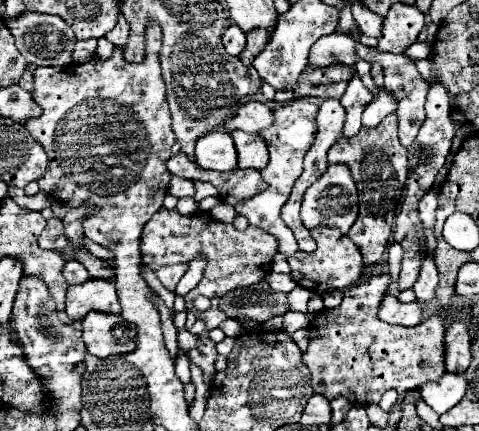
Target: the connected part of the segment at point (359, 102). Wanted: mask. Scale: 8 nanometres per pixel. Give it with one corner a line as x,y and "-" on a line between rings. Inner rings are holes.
354,73
352,79
348,81
346,93
340,97
340,103
346,109
346,123
344,123
344,133
342,133
346,139
354,137
360,131
360,127
362,127
360,115
372,99
374,99
372,93
362,85
360,77

